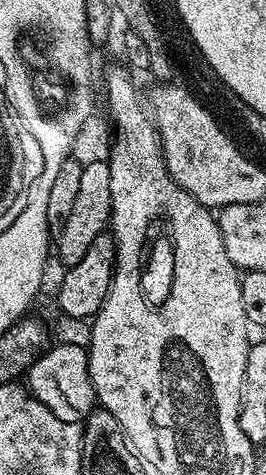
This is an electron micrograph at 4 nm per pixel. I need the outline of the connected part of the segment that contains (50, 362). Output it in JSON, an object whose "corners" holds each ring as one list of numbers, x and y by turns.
{"corners":[[72,343,47,347,37,362,25,373,24,384,30,395,36,397,60,422,82,424,96,408,92,378,88,370,88,352,85,347]]}

